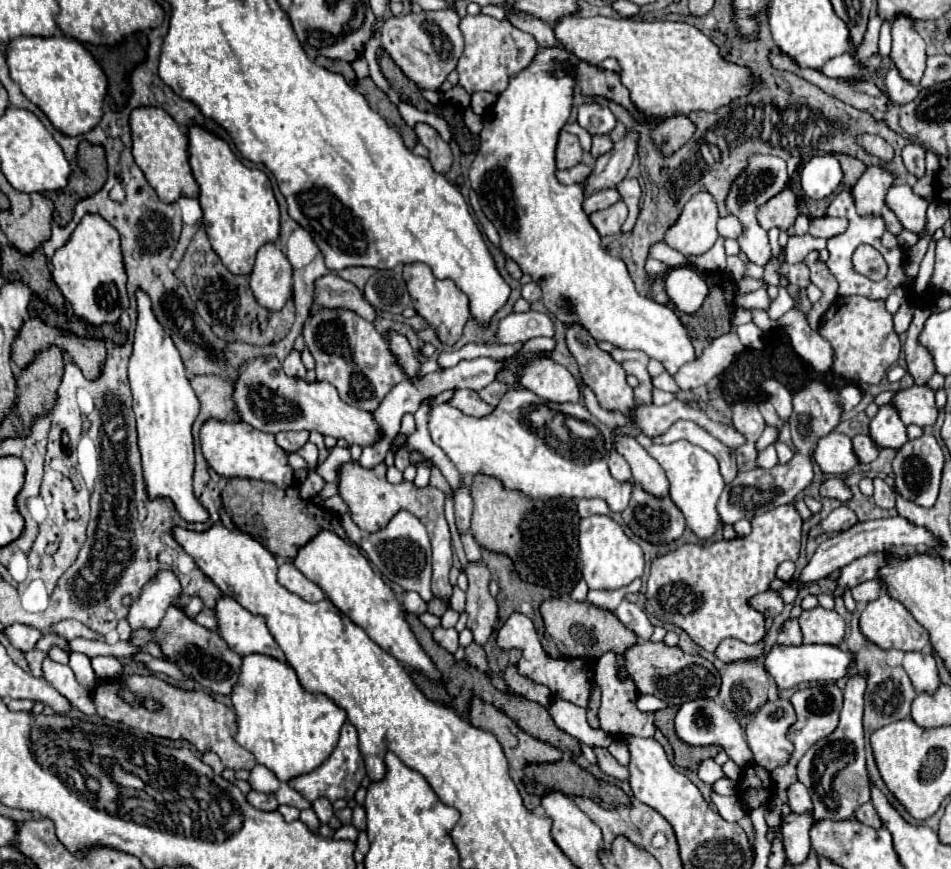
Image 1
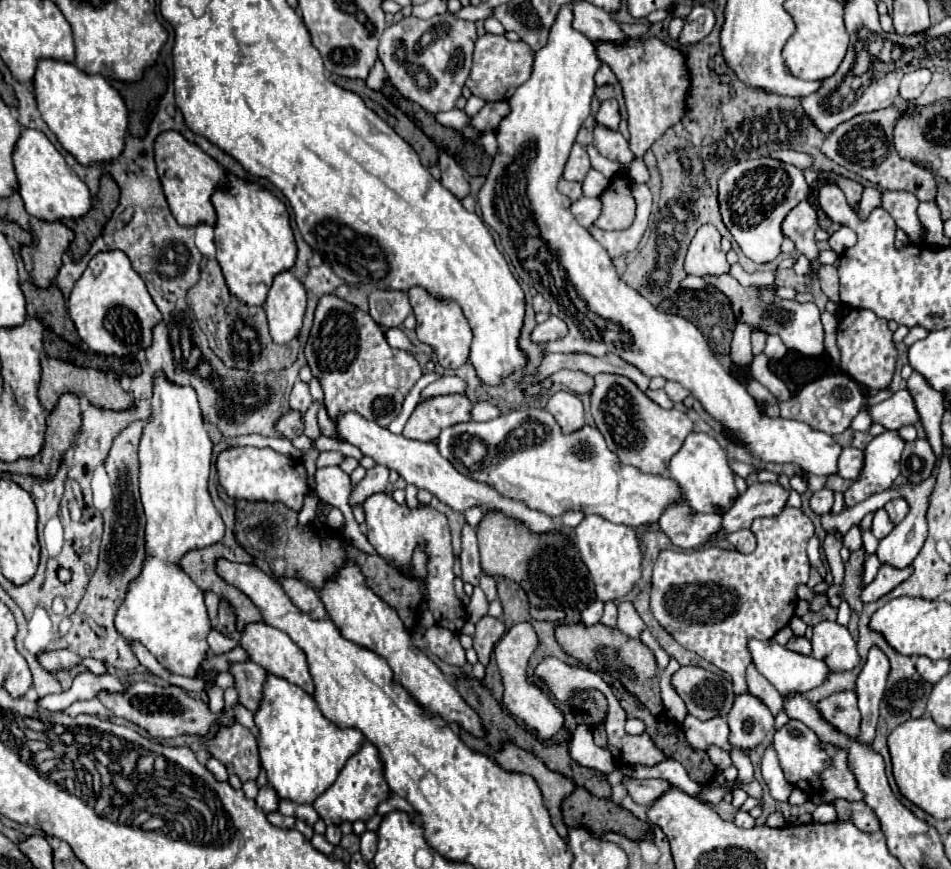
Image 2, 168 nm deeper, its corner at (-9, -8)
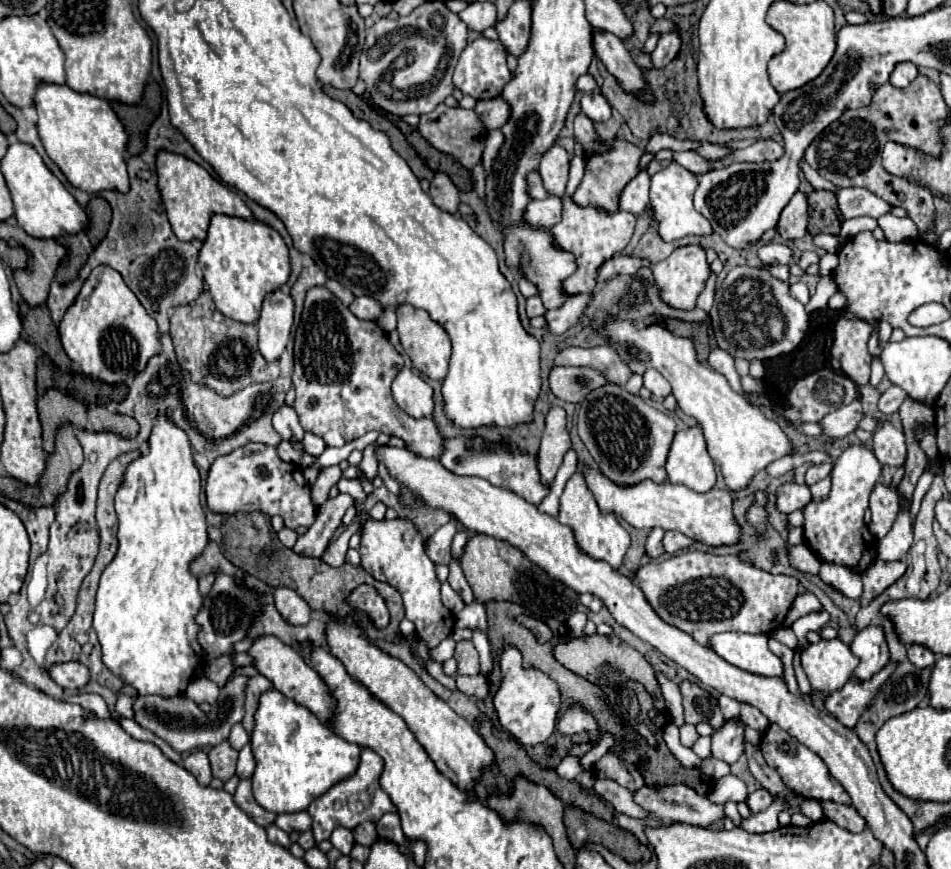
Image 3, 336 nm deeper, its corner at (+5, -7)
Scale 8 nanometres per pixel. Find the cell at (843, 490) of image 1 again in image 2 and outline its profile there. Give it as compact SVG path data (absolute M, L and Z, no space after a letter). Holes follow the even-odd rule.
M821 489L811 497L811 509L819 515L829 513L833 507L833 491L831 489Z

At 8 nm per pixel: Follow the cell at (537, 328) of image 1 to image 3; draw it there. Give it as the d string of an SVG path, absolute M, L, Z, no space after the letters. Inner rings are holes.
M577 294L577 296L567 298L563 306L559 306L555 310L549 310L545 314L547 324L549 324L547 328L553 334L563 334L567 328L571 328L573 324L579 322L579 318L587 310L589 302L591 302L591 294Z

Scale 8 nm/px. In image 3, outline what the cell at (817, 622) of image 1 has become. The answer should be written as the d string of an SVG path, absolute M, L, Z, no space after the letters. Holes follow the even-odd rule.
M839 638L809 644L809 648L801 654L801 666L813 690L819 690L823 694L841 690L853 676L857 664L857 656L853 656L849 646L843 644Z

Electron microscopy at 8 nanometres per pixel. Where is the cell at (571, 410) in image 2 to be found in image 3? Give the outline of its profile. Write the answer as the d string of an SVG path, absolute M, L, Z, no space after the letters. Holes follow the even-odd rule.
M551 408L547 414L547 424L539 450L539 476L545 486L553 484L561 460L569 448L571 448L571 440L565 428L565 410Z

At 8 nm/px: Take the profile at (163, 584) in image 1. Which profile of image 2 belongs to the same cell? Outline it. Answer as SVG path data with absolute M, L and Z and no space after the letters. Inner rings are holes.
M163 371L155 373L153 395L151 395L151 421L145 425L139 445L139 465L141 465L139 485L141 485L141 501L147 517L145 543L147 543L149 557L143 565L141 575L127 589L125 601L115 615L115 627L127 641L139 639L165 669L187 677L195 677L195 671L199 669L201 661L209 651L207 633L211 629L211 621L207 617L207 609L203 603L203 591L191 581L191 577L185 571L177 567L177 561L189 549L207 547L221 541L225 533L223 519L215 509L207 491L207 481L211 473L211 449L213 443L209 441L209 435L205 431L195 389L191 385L179 385L171 381Z

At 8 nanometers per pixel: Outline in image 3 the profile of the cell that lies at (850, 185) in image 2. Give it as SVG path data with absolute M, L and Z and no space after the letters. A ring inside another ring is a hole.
M815 190L809 194L809 234L839 234L841 222L833 192Z

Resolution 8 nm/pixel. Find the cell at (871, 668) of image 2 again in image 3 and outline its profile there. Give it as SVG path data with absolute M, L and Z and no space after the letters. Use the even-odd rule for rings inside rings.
M867 626L857 632L855 640L851 642L851 652L861 660L853 676L859 680L869 680L889 662L889 646L883 628Z

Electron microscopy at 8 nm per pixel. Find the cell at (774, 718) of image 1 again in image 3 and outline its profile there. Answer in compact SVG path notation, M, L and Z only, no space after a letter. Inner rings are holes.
M771 724L767 728L767 732L763 734L761 738L761 744L759 744L763 756L765 756L765 762L775 768L783 780L783 784L803 796L803 798L813 798L813 800L819 800L819 802L825 802L825 800L831 800L831 802L837 802L837 804L845 804L845 806L851 806L851 798L847 796L847 792L843 790L843 786L831 776L827 764L815 754L811 752L807 746L803 746L801 742L797 742L793 736L789 736L785 730L781 730L777 724Z

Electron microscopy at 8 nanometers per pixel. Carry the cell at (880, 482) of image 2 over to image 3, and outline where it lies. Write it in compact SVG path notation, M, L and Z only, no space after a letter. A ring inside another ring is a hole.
M849 446L833 462L833 484L823 500L811 500L803 508L803 540L805 546L819 558L819 562L829 562L845 566L857 574L865 572L877 558L877 538L871 534L863 522L863 514L869 506L869 494L877 484L881 474L881 464L867 446Z

